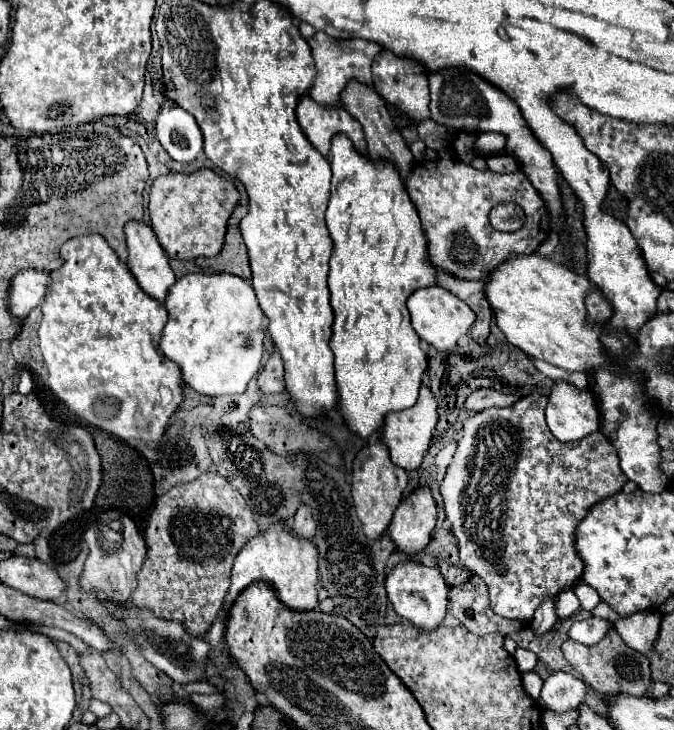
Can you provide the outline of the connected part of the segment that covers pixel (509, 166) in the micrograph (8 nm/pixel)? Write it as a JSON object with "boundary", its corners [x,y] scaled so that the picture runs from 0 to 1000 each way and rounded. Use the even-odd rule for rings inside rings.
{"boundary":[[[737,210],[723,215],[723,229],[734,237],[761,237],[767,234],[767,221],[755,210]]]}

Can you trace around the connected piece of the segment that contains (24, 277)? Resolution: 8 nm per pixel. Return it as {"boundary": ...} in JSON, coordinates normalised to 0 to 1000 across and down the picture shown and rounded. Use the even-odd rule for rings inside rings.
{"boundary":[[[52,368],[28,371],[19,379],[10,399],[10,423],[16,426],[16,432],[22,432],[28,440],[37,440],[40,432],[67,407],[70,390],[73,390],[70,371],[52,371]]]}

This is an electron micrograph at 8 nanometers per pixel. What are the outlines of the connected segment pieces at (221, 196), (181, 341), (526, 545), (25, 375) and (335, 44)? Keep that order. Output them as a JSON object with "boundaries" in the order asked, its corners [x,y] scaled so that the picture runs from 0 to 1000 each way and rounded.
{"boundaries":[[[[298,229],[289,237],[248,237],[239,240],[227,248],[224,262],[221,262],[221,297],[224,297],[224,311],[233,322],[233,330],[245,341],[251,352],[260,355],[289,355],[289,352],[319,352],[328,338],[331,338],[331,325],[337,314],[337,300],[343,297],[349,281],[355,278],[355,259],[349,256],[346,248],[331,245],[325,237],[316,232]]],[[[283,374],[260,385],[251,396],[245,423],[251,429],[251,440],[242,451],[239,481],[245,489],[260,495],[269,503],[272,522],[283,527],[292,538],[322,544],[334,538],[361,538],[369,519],[381,514],[390,489],[390,464],[393,464],[393,432],[384,423],[381,407],[366,382],[355,382],[343,374]]],[[[788,538],[776,547],[770,547],[767,552],[761,552],[758,558],[726,558],[717,560],[699,571],[690,574],[687,579],[687,590],[678,607],[678,618],[675,626],[660,648],[660,656],[654,662],[654,678],[660,686],[660,705],[672,719],[672,730],[681,738],[681,766],[684,774],[702,785],[708,785],[726,804],[726,823],[728,823],[728,834],[752,848],[764,848],[764,851],[788,851],[794,834],[812,821],[812,818],[823,818],[832,810],[847,807],[865,788],[865,766],[859,763],[856,752],[853,752],[853,725],[856,719],[865,714],[865,708],[871,708],[871,703],[877,700],[877,695],[912,675],[918,675],[924,670],[924,664],[930,662],[930,651],[924,648],[924,642],[918,640],[918,626],[912,612],[901,604],[901,599],[892,590],[883,590],[877,596],[871,596],[862,604],[853,607],[832,607],[829,601],[820,599],[820,593],[812,588],[809,579],[809,555],[812,555],[812,544],[803,538]]],[[[42,500],[31,501],[31,511],[25,533],[36,541],[40,541],[49,536],[49,518]]],[[[470,42],[464,51],[455,53],[464,81],[467,81],[467,111],[458,122],[458,130],[479,144],[506,144],[503,138],[503,127],[509,125],[509,119],[515,116],[518,108],[530,108],[536,114],[550,116],[550,86],[553,78],[565,70],[565,64],[553,56],[542,56],[542,53],[497,53],[488,51],[479,42]]]]}

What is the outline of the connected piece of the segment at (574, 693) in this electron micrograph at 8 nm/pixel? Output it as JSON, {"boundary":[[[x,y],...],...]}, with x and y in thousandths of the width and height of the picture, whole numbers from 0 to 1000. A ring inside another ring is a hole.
{"boundary":[[[829,919],[829,922],[820,922],[818,927],[809,930],[800,958],[820,977],[850,974],[868,958],[868,938],[862,930]]]}

